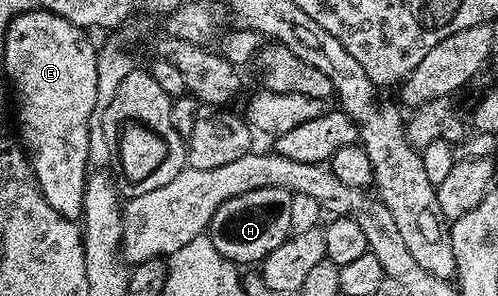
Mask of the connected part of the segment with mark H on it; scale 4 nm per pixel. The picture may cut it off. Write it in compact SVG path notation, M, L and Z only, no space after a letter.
M267 187L252 191L248 197L249 199L240 195L232 197L230 201L222 201L222 205L218 205L218 209L214 209L214 217L208 223L206 234L210 241L214 241L214 249L218 249L218 253L222 253L222 257L226 257L230 262L237 265L245 265L244 263L260 265L263 264L267 255L274 253L274 249L278 249L278 245L282 245L292 233L290 201L293 194L281 187Z

